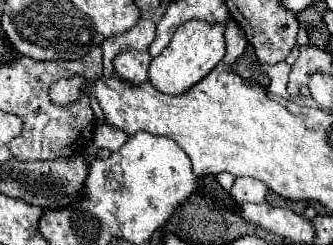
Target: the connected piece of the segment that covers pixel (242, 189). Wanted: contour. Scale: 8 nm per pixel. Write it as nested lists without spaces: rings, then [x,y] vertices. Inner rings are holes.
[[[239,177],[231,189],[231,195],[239,201],[239,203],[265,203],[265,195],[267,195],[267,185],[259,179],[249,179],[249,177]]]

